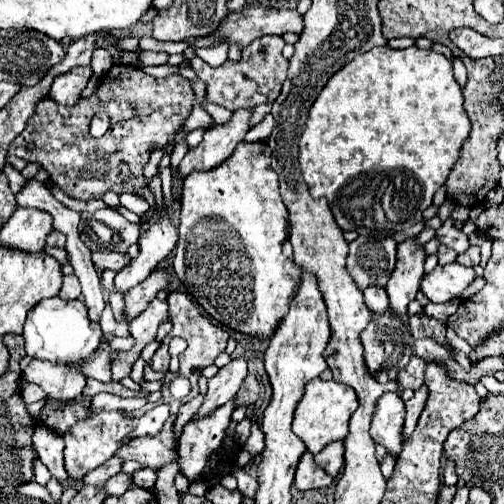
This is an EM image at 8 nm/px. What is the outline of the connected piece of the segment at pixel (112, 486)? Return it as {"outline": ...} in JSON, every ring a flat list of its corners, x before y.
{"outline":[[119,472,117,476,113,476,113,478,109,478,109,480,105,482,103,490,105,490,109,496,113,496,113,494,123,494,123,492,127,492,129,482,131,482,131,474]]}

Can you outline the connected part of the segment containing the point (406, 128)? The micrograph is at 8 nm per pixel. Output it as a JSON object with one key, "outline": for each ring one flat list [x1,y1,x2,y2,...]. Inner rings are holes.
{"outline":[[387,46,381,48,373,48,367,54,359,54,355,60,351,60,349,64,345,64,339,72,335,72,329,80,329,84,325,84,325,88,321,90,321,94,317,96,317,100,311,106,309,112,309,120,307,126,301,134,301,142,299,142,299,164,301,164,301,172,303,178,309,186,309,192,313,198,325,196,331,204,331,212,337,220,337,224,343,230,355,230,357,234,363,236,375,236,375,238,387,238,393,236,395,232,401,232,405,228,415,226,421,220,421,214,431,206,433,194,445,184,449,172,453,170,455,162,461,156,461,148,465,144,465,140,469,138,471,132,471,120,463,108,463,90,461,86,455,82,453,78,453,64,447,56,433,52,433,50,419,50,415,46,405,48,405,50,393,50]]}

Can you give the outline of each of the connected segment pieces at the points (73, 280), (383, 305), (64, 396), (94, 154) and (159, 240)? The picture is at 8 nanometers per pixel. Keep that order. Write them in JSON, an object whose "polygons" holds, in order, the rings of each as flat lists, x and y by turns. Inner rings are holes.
{"polygons":[[[65,276,63,278,63,288,61,288,59,296,63,300,77,300,77,298,81,298,81,284,79,284,77,276]],[[367,288,365,292,365,304,373,314,385,314,389,310,387,292,383,288]],[[33,360,23,370,23,378,39,384,45,390,45,394,47,394,45,404,49,404,49,402,61,404,61,400,63,400,63,404,67,400,71,402,77,396,81,396,81,390,85,386,83,374,73,374,73,372,69,372,69,366,47,364,43,360]],[[115,64,103,76,97,92,79,100,73,108,63,108,49,96,43,98,37,104,27,128,11,142,9,154,27,162,39,162,47,170,51,182,75,200,89,202,101,198,105,192,115,192,119,196,125,192,135,194,135,190,145,186,143,170,149,162,153,146,163,148,169,136,183,128,193,110,193,100,195,92,191,80,183,76,167,76,157,80,141,68],[95,112,105,112,111,118,111,128,97,138,97,142,89,134,89,122],[29,142,35,144,33,150,27,148],[119,162,127,162,131,166,133,180,127,184,117,182,121,178]],[[157,218,157,222,145,228,139,238,139,256,133,258,121,272,117,272,115,290,125,296,133,286,147,280,147,276,157,268,159,260,167,258,175,244,177,228,173,226,173,222,169,218]]]}

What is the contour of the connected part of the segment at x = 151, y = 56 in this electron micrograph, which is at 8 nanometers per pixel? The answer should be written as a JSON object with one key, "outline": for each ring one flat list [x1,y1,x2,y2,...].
{"outline":[[143,52,139,54,139,60,145,64,145,66,157,66,157,64,163,64,167,60,167,54,157,54,157,52]]}

